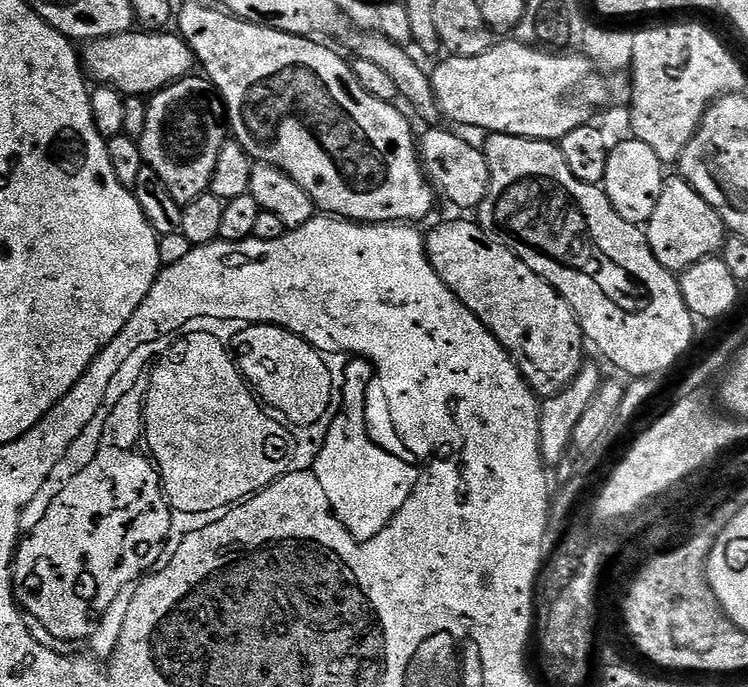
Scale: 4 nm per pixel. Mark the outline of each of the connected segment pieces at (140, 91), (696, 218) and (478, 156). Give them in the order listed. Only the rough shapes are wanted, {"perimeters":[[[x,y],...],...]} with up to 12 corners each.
{"perimeters":[[[171,31],[123,32],[83,49],[87,75],[127,96],[194,68]],[[665,179],[646,235],[673,274],[724,247],[724,221]],[[436,127],[420,165],[454,207],[479,209],[490,186],[483,151]]]}

